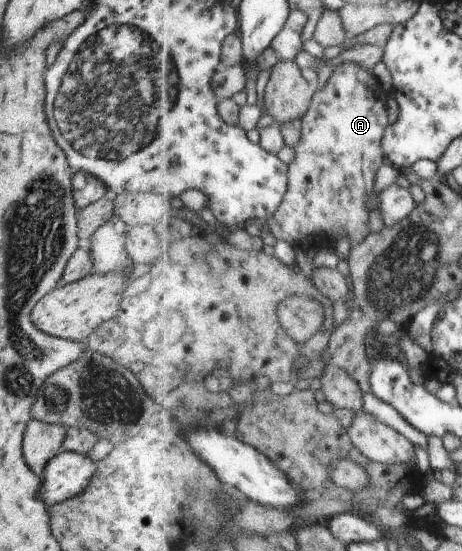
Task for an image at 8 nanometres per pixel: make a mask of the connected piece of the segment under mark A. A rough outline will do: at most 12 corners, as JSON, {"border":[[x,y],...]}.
{"border":[[350,62],[316,90],[289,191],[294,246],[371,235],[392,91]]}

